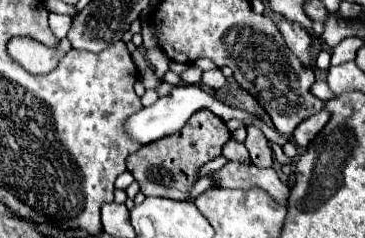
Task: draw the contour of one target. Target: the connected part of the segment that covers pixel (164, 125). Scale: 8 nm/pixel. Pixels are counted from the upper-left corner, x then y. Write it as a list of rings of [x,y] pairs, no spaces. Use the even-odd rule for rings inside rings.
[[[180,85],[180,87],[174,87],[170,95],[166,97],[160,97],[152,107],[144,107],[142,111],[130,115],[124,123],[124,129],[126,133],[140,145],[148,145],[152,141],[158,141],[166,135],[172,135],[176,131],[180,131],[184,127],[184,123],[190,119],[192,113],[200,111],[200,109],[210,109],[214,115],[218,115],[220,119],[224,121],[230,121],[230,119],[238,119],[238,121],[246,121],[246,119],[254,119],[254,115],[246,113],[246,111],[240,111],[236,107],[228,107],[224,103],[220,103],[216,97],[208,95],[206,91],[202,91],[200,87],[196,85]]]

